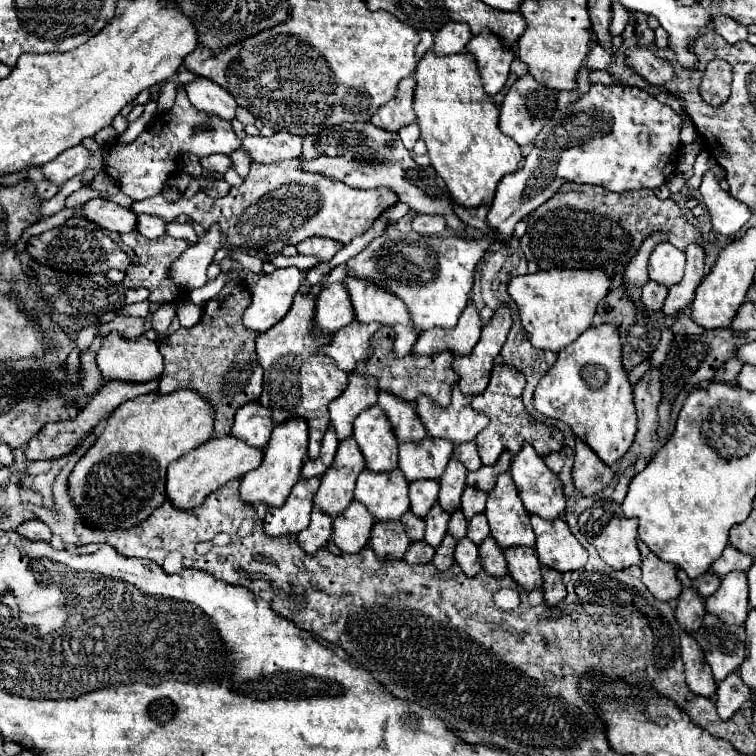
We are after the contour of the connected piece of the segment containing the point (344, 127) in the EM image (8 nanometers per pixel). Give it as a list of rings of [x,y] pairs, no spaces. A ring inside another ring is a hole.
[[[340,123],[334,127],[324,127],[316,135],[304,135],[300,157],[302,167],[308,173],[316,171],[360,189],[388,187],[418,215],[444,215],[450,229],[458,235],[466,235],[464,225],[452,211],[450,193],[440,175],[432,167],[420,167],[412,159],[410,151],[400,143],[398,133],[380,129],[372,123]]]

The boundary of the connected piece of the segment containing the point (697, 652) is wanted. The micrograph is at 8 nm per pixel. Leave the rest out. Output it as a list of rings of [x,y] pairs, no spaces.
[[[682,633],[680,641],[682,641],[682,661],[686,669],[686,683],[690,691],[704,697],[714,697],[716,683],[704,659],[704,651],[700,649],[700,645],[694,641],[690,633]]]

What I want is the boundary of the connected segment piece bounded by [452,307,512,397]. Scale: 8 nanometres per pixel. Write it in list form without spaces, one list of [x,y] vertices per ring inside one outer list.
[[[498,307],[494,311],[494,317],[484,325],[482,337],[478,345],[472,349],[472,353],[454,357],[452,367],[460,375],[458,387],[464,395],[472,397],[486,389],[490,381],[490,371],[494,367],[496,357],[500,355],[500,349],[508,337],[510,327],[512,327],[510,309]]]

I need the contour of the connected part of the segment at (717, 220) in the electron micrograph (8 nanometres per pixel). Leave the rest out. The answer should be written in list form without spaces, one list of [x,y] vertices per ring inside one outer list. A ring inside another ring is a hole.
[[[706,171],[702,177],[700,199],[702,205],[706,205],[708,209],[714,231],[726,237],[734,237],[734,233],[738,233],[752,215],[748,207],[744,207],[744,203],[736,201],[728,191],[718,185],[712,171]]]

